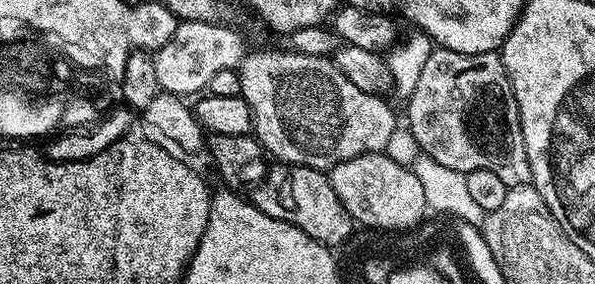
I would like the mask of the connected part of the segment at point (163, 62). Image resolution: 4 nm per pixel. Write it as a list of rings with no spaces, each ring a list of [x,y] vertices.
[[[189,19],[181,20],[177,24],[174,36],[154,55],[155,73],[161,90],[188,97],[190,93],[205,90],[210,79],[219,70],[239,68],[247,54],[248,45],[245,45],[238,32],[219,23],[213,20],[200,22]]]

